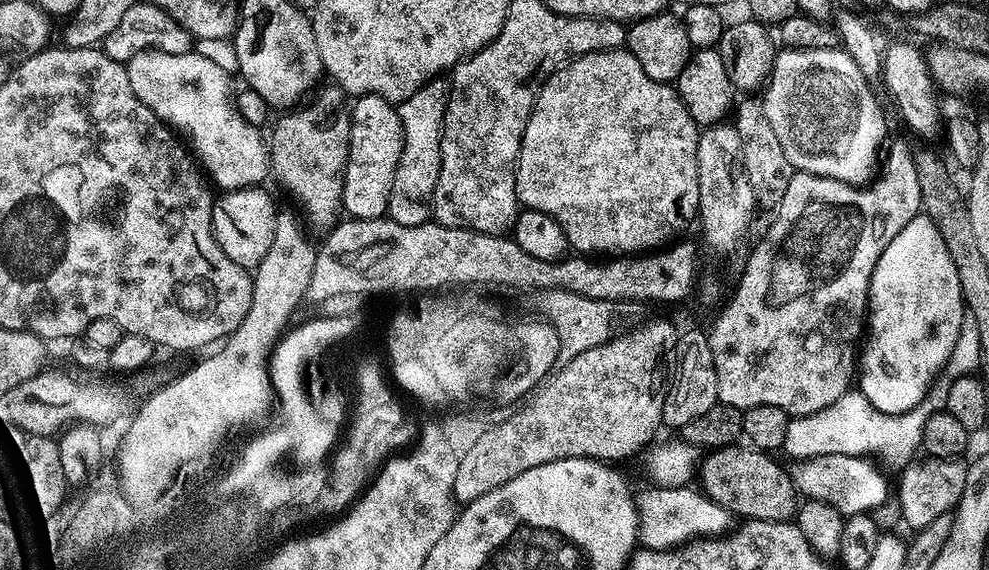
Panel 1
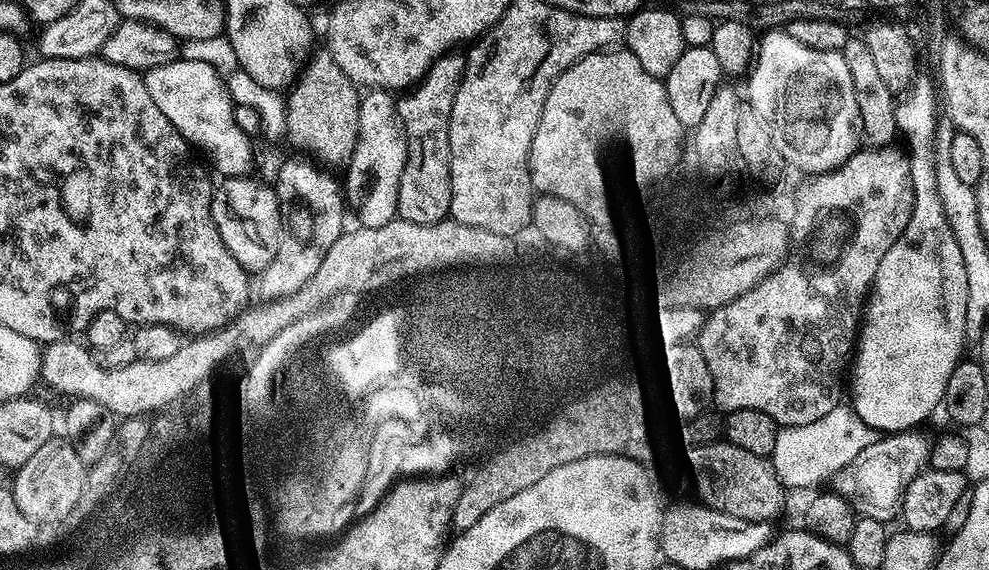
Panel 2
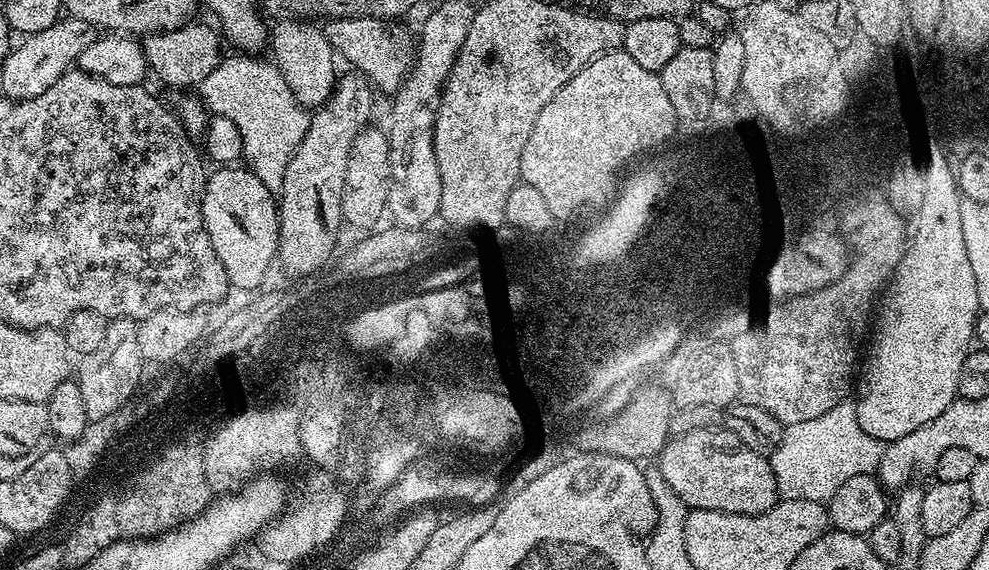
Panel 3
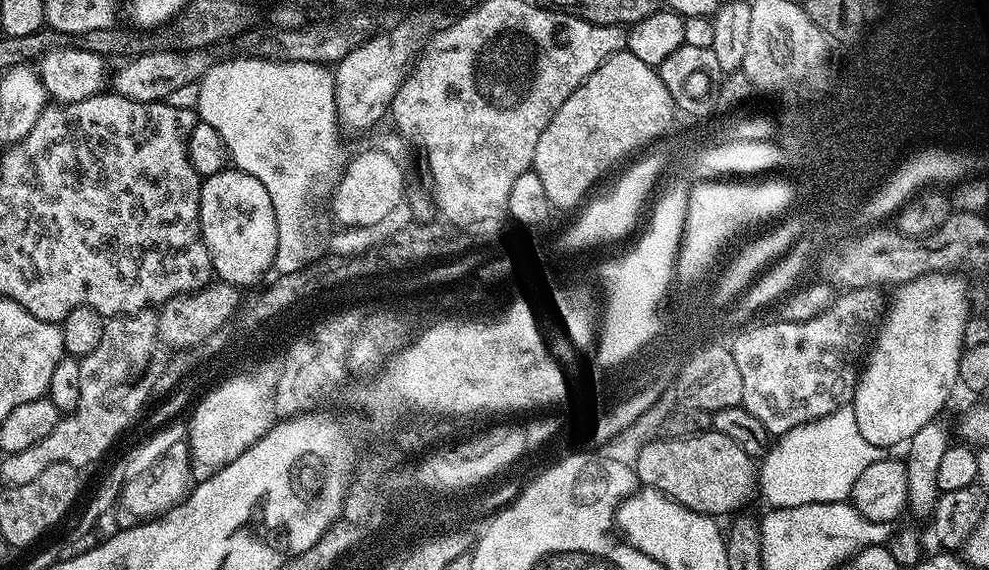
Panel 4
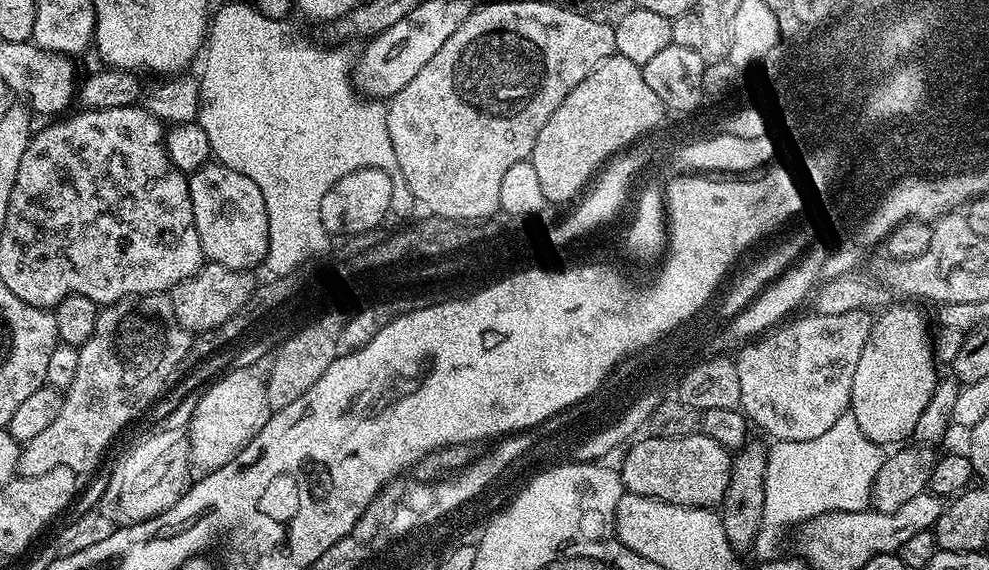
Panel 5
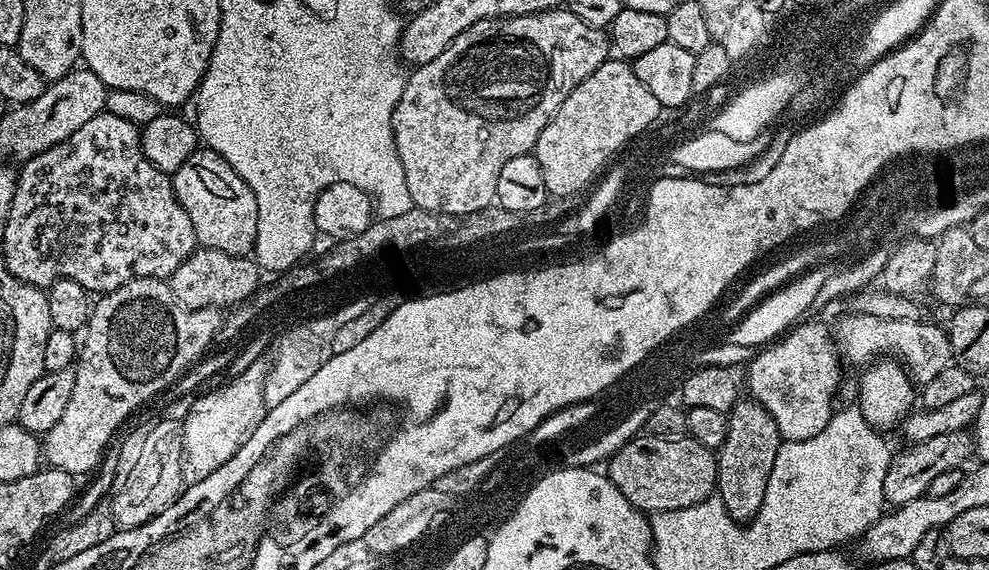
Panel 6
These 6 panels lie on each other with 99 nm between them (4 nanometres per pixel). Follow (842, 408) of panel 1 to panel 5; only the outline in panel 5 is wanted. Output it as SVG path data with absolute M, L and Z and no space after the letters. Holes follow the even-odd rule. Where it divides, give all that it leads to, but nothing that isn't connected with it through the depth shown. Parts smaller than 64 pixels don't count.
M850 410L844 412L842 418L838 418L838 422L830 426L830 430L826 430L826 434L818 434L818 438L810 438L806 442L775 441L768 453L768 465L764 475L766 506L755 543L772 544L779 538L780 532L786 531L787 528L795 529L804 521L827 512L865 511L872 499L872 482L885 459L885 449L866 438L866 434L862 434L862 426L858 426Z

